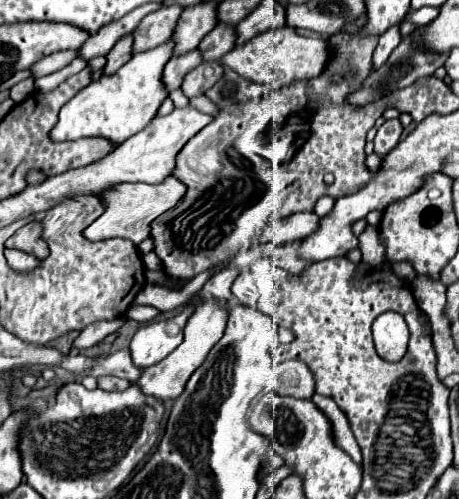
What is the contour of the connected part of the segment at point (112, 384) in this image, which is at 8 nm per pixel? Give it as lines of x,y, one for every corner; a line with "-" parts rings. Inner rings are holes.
103,376
97,380
97,388
105,390
105,392
113,392
113,390
127,390
131,386
131,382
123,380
123,378
115,378
115,376

